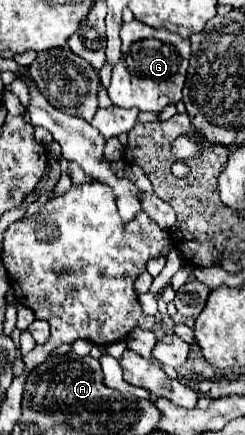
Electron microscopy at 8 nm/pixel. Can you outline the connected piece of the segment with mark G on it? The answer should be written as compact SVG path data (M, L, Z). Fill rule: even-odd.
M137 20L121 28L121 62L113 68L113 78L107 88L111 102L119 108L137 108L147 112L161 112L169 104L181 100L185 72L189 66L189 40L161 28L149 28Z

